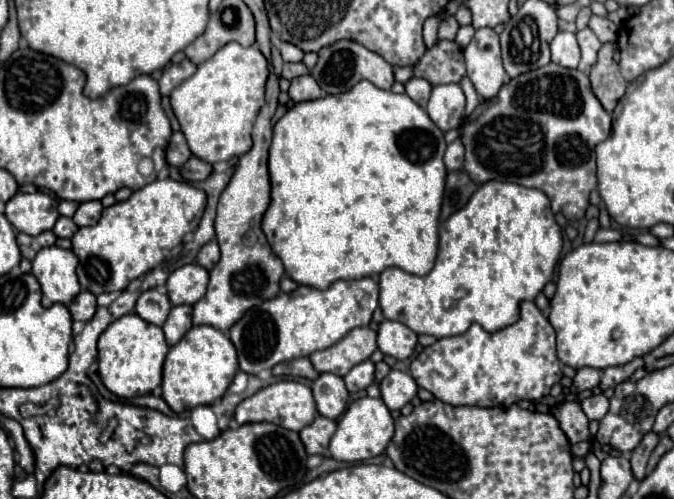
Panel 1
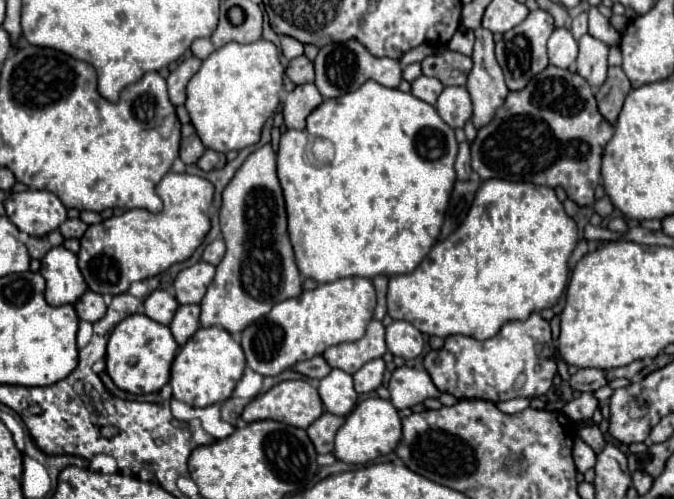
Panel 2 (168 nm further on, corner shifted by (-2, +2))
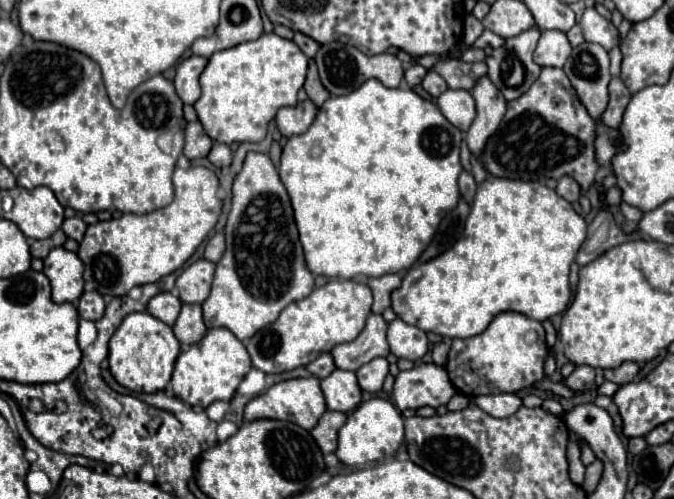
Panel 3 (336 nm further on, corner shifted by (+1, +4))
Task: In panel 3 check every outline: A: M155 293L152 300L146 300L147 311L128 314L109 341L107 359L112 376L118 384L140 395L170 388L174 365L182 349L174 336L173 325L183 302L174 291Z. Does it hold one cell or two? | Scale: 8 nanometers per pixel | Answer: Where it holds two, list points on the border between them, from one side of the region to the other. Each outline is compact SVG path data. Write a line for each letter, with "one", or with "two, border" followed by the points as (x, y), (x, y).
A: two, border (146, 311), (159, 319), (172, 327)

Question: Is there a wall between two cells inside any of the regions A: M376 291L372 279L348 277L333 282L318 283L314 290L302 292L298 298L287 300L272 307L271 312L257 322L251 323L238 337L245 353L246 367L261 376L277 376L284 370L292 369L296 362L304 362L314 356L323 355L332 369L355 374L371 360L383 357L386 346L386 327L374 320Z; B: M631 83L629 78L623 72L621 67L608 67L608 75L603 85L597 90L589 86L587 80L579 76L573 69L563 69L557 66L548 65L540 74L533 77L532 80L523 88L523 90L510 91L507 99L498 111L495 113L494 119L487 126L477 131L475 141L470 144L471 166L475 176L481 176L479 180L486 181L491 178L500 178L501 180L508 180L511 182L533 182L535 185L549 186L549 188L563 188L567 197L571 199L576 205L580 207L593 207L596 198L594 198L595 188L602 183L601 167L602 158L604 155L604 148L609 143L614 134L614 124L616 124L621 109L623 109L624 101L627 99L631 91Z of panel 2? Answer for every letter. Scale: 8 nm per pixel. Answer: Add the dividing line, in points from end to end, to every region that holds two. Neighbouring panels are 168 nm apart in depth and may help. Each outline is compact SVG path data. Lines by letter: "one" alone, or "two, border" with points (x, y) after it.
A: two, border (373, 319), (358, 339), (331, 345), (321, 354)
B: two, border (594, 90), (593, 95), (598, 111), (613, 125)

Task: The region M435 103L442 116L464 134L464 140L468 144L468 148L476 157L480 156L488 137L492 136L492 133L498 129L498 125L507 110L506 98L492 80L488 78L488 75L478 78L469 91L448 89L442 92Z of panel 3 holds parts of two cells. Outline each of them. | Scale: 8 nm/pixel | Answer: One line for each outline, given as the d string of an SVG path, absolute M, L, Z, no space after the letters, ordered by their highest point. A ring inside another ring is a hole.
M488 75L478 78L469 92L475 100L476 116L464 134L464 140L471 152L479 157L485 141L498 129L507 110L507 101Z
M448 89L435 101L442 116L450 124L467 133L476 116L475 100L471 92L464 89Z

